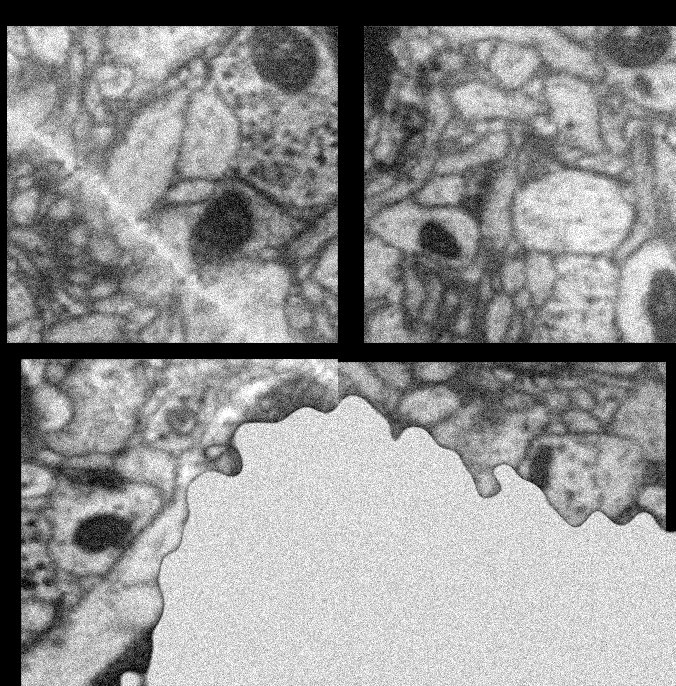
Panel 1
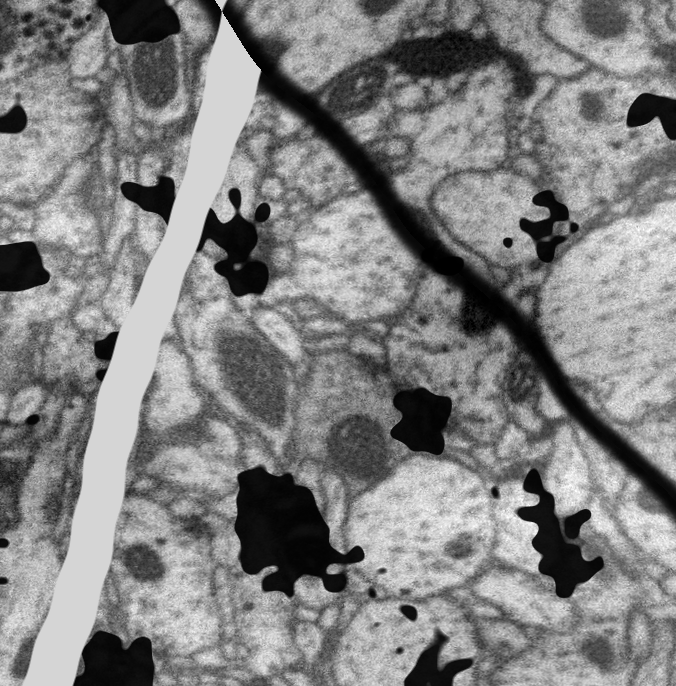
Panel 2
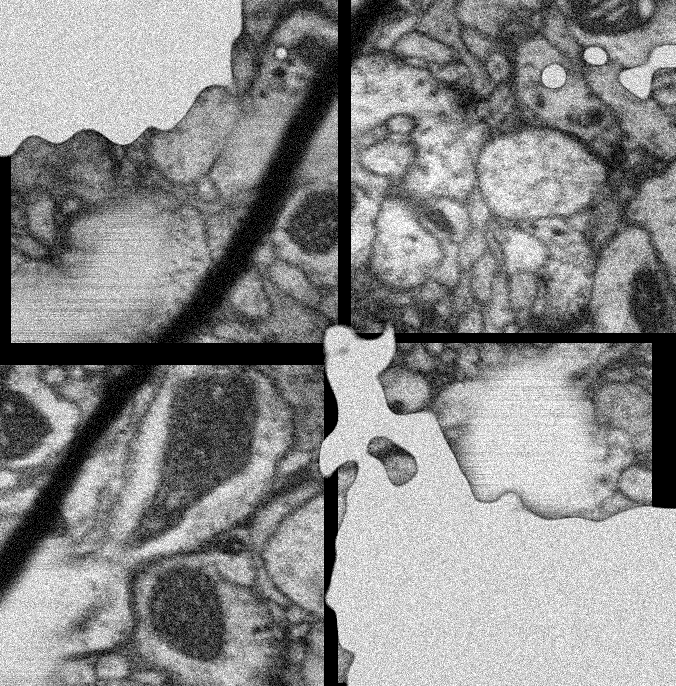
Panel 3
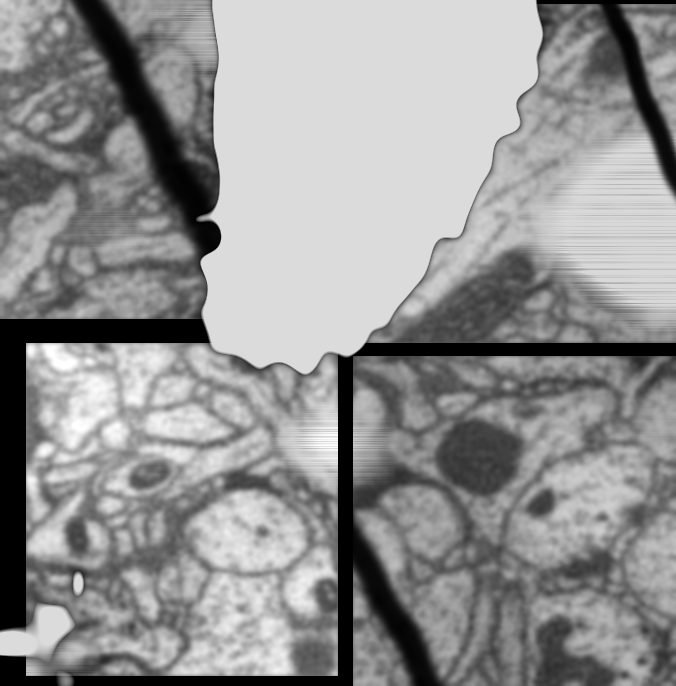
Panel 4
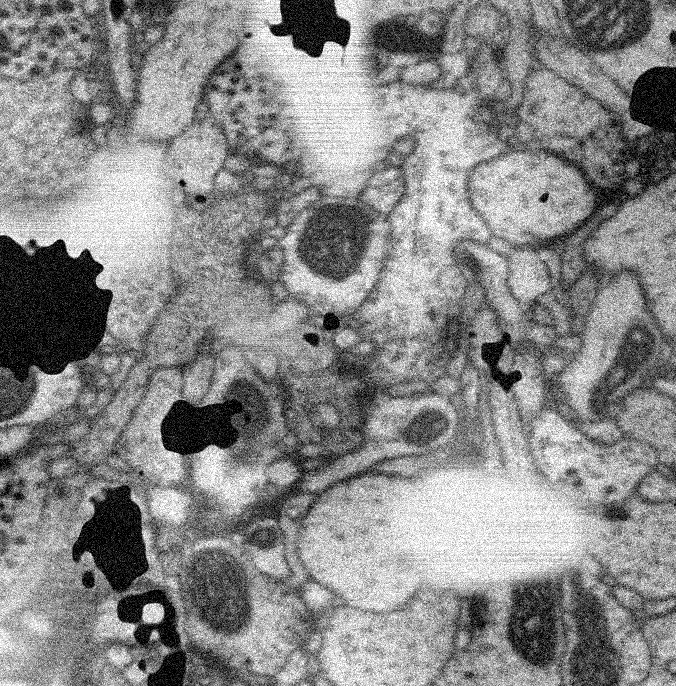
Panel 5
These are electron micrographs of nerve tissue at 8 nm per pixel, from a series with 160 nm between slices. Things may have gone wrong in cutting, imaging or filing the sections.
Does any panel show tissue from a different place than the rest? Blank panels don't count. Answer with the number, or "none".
none

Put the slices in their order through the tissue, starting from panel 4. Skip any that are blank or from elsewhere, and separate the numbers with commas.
4, 1, 3, 5, 2

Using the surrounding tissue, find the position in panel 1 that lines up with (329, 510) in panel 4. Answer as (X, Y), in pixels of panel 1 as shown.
(668, 193)

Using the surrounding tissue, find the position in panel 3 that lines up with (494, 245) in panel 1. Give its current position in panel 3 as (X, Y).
(470, 203)

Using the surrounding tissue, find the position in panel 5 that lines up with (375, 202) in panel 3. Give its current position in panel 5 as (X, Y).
(387, 228)

